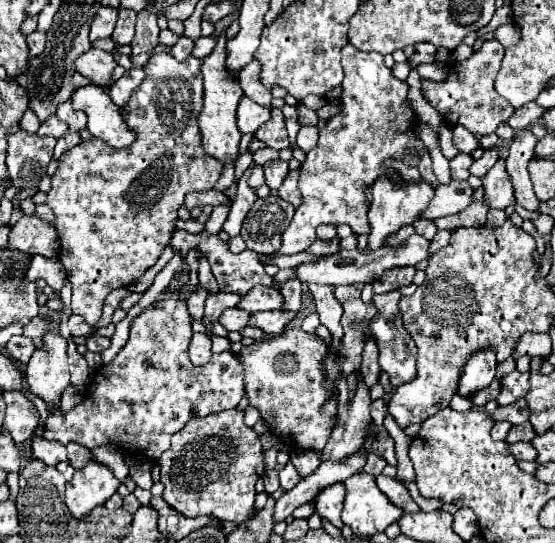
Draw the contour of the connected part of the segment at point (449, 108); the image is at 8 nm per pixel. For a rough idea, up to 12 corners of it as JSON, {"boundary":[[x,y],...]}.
{"boundary":[[488,40],[446,80],[420,78],[444,122],[492,134],[514,108],[494,88],[504,48]]}

